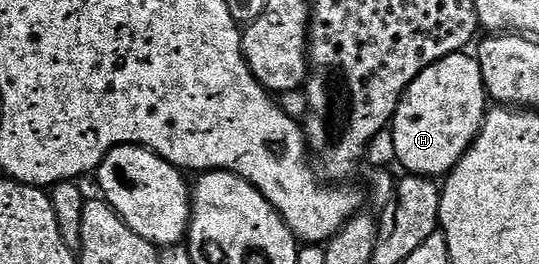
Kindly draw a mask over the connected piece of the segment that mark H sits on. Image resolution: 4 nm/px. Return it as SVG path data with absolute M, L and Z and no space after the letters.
M457 54L442 58L437 64L431 64L422 70L420 77L404 90L404 97L400 100L390 125L396 159L399 166L404 167L403 171L413 176L447 177L480 133L486 115L484 100L486 101L486 93L479 59L472 57L471 60L468 54Z

